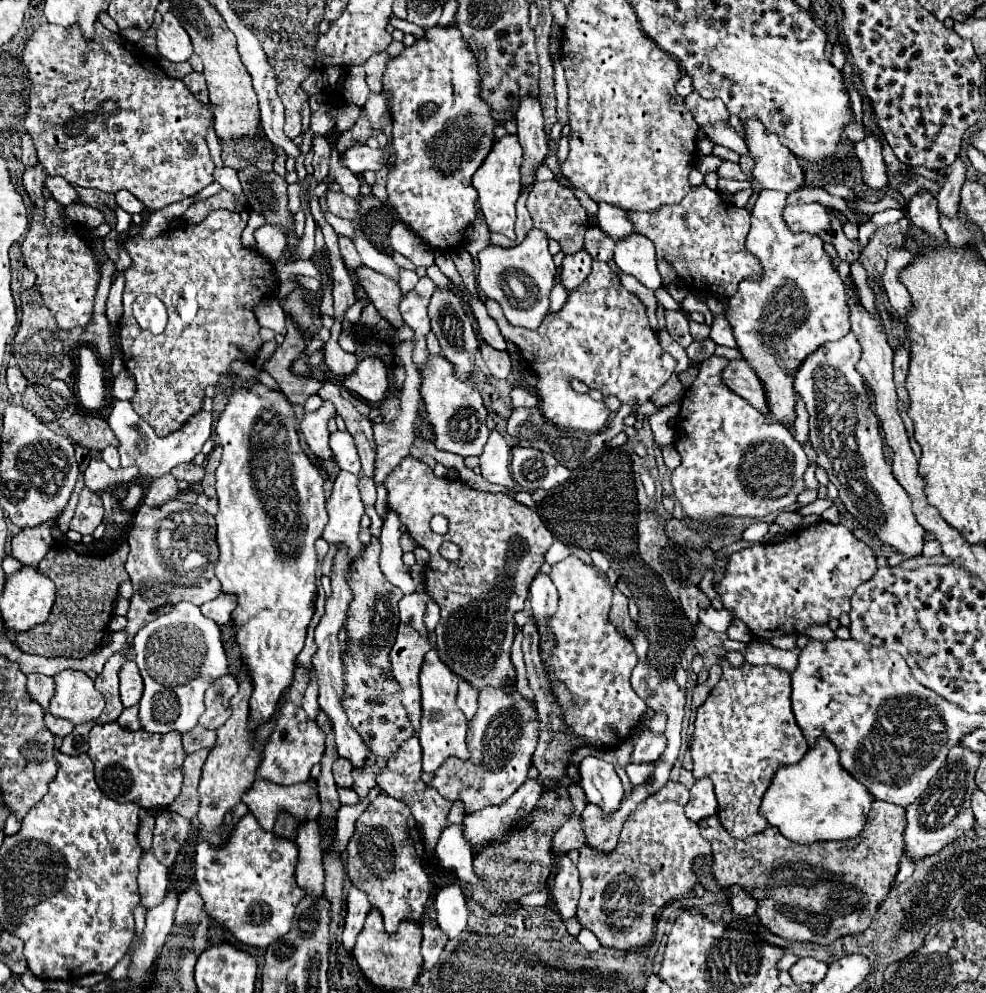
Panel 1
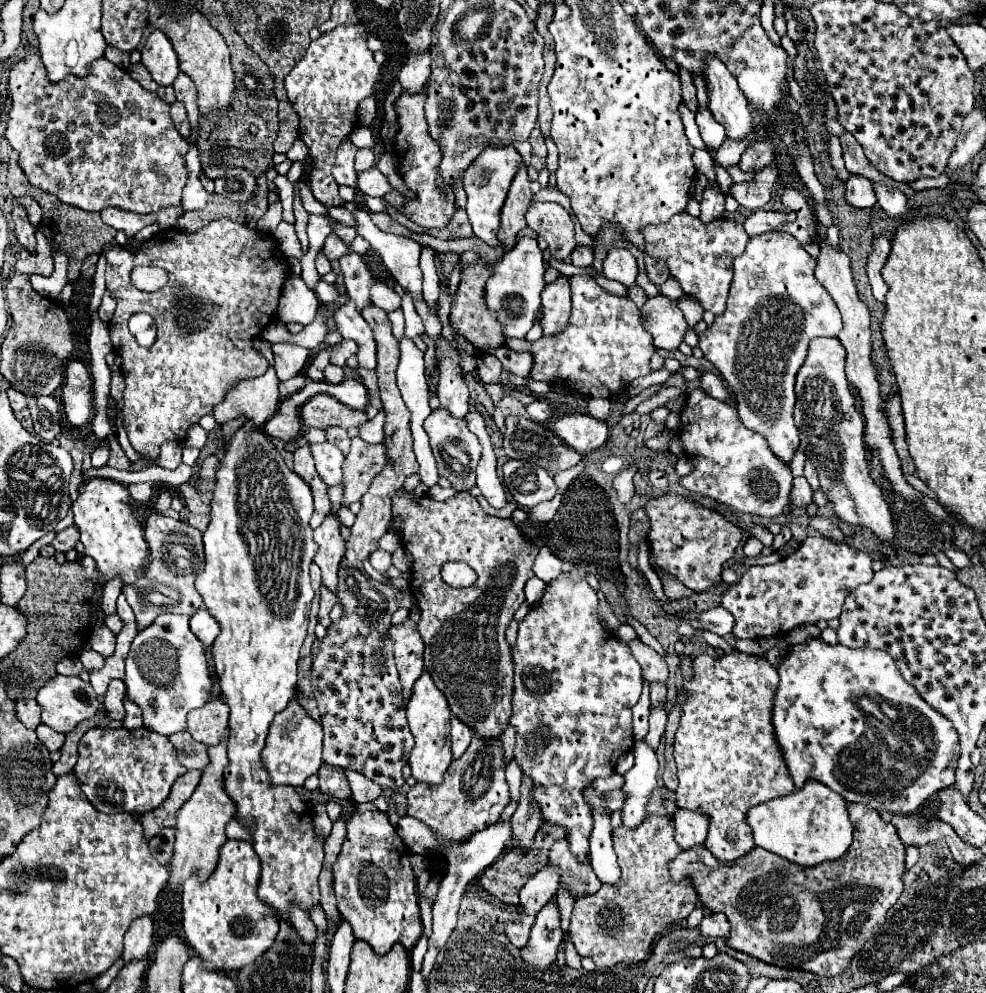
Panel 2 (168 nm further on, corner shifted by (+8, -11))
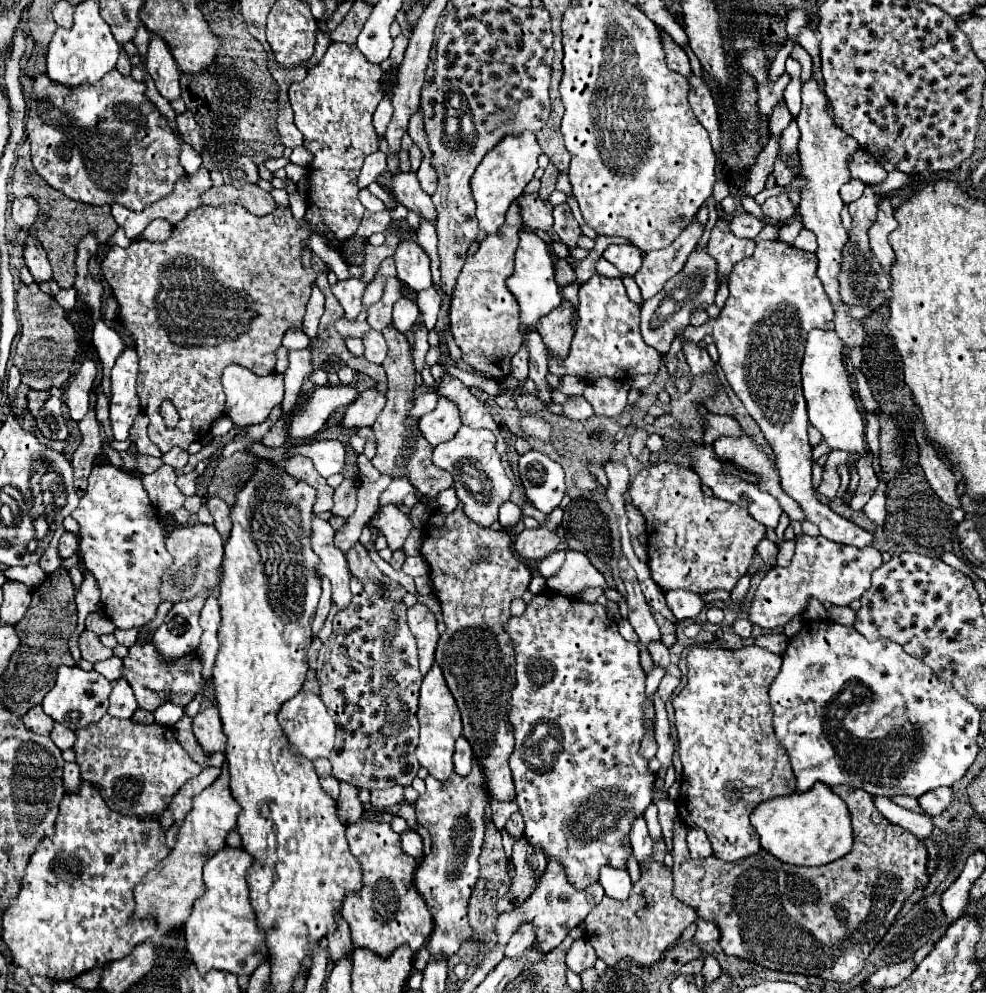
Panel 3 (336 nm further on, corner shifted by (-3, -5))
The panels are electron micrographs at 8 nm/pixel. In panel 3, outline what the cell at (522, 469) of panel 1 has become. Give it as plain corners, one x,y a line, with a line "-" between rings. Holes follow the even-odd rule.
535,450
523,454
519,460
519,476
527,500
543,514
549,514
561,504
565,494
565,472
549,456

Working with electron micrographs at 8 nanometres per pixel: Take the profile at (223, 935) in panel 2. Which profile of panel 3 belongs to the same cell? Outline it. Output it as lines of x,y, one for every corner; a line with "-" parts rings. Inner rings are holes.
225,846
205,862
203,880
207,892
195,902
185,924
187,950
201,974
207,974
209,970
223,970
235,976
249,976
267,956
267,930
259,928
257,924
257,916
249,900
249,884
245,878
253,862
255,860
251,858
251,854
247,854
247,850
231,846

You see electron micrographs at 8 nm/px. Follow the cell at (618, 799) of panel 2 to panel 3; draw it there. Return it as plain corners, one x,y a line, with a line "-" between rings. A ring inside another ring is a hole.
545,592
535,596
531,602
527,602
527,610
523,616
513,616
505,624
507,634
513,640
515,646
515,672
517,672
517,684
511,694
511,714
509,722
513,724
515,730
515,750
509,758
509,766
513,772
515,780
515,790
517,790
517,804
519,810
525,818
525,836
533,846
539,846
545,850
549,858
559,860
565,870
567,878
575,888
589,886
599,880
599,868
603,864
611,864
615,868
625,868
627,866
627,850
625,850
625,840
631,830
631,822
635,816
643,814
645,808
653,802
653,782
655,774
649,772
647,760
643,760
637,750
639,744
645,736
645,672
639,664
639,646
637,642
627,642
621,638
617,632
617,624
607,618
605,606
597,602
581,602
573,596
563,596
557,592

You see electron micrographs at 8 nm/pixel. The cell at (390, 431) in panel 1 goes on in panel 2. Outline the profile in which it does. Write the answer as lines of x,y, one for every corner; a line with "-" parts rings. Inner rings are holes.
360,438
352,440
352,450
342,464
342,506
350,506
352,502
358,502
364,496
372,478
380,474
384,460
386,448
382,444
368,444

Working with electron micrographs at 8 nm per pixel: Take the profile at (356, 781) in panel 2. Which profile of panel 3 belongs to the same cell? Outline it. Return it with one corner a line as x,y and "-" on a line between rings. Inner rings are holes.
391,786
391,790
371,790
371,804
377,810
387,810
403,802
403,786

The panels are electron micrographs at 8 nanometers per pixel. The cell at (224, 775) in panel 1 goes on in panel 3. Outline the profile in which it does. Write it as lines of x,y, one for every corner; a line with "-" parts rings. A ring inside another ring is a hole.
225,762
221,766
221,776
193,800
193,808
183,820
177,844
171,848
169,856
141,880
143,886
135,888
135,916
143,918
155,914
159,920
159,932
151,938
155,944
161,944
161,938
169,930
179,928
189,918
195,900
203,894
203,862
225,846
227,834
237,826
239,812
241,806
229,790
229,770

